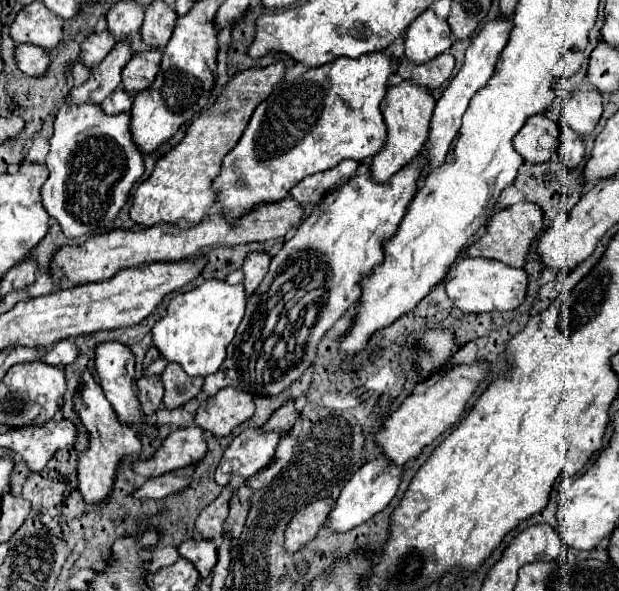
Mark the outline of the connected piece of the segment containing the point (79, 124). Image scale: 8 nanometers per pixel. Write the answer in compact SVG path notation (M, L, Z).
M118 88L102 102L102 108L88 102L82 106L62 106L56 114L54 136L50 138L46 156L50 176L42 186L42 200L46 212L60 222L68 238L106 230L126 204L134 182L144 172L142 152L136 150L130 136L126 108L132 108L132 96Z

